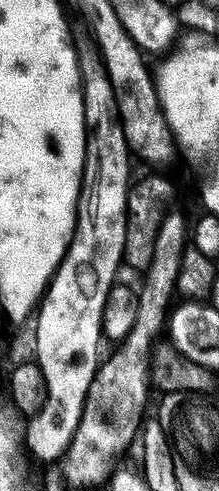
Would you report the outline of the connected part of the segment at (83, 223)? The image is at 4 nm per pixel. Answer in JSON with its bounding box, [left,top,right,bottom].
[24,51,132,460]

